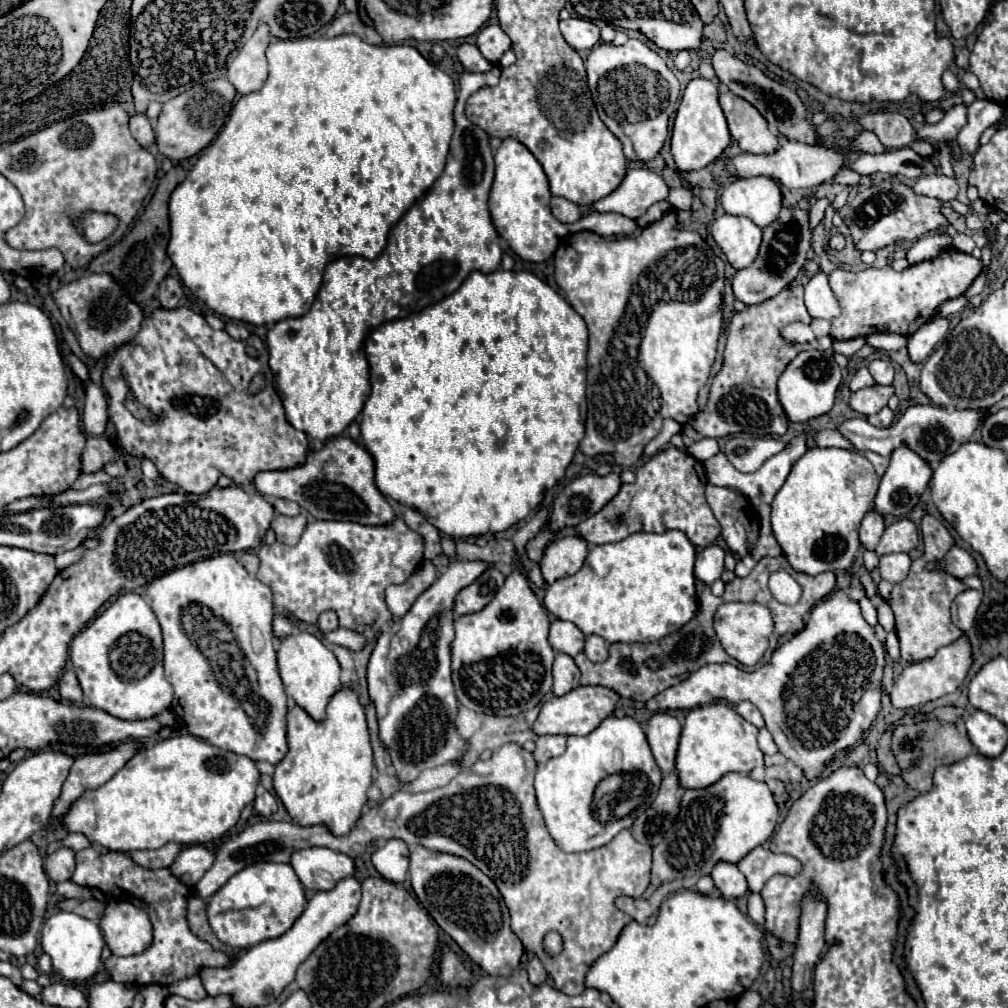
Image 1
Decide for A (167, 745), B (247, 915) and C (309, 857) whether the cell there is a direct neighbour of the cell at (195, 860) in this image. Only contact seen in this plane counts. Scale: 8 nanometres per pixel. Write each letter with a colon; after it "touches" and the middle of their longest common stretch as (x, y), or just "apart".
A: touches (197, 844)
B: apart
C: apart

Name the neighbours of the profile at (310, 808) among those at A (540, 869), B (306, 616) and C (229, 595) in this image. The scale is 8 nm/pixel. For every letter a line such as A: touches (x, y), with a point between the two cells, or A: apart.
A: touches (328, 826)
B: apart
C: touches (285, 734)

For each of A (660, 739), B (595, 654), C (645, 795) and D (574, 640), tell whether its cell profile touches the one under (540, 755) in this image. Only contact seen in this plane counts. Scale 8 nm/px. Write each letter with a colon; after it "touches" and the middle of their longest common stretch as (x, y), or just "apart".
A: apart
B: apart
C: touches (555, 756)
D: apart

